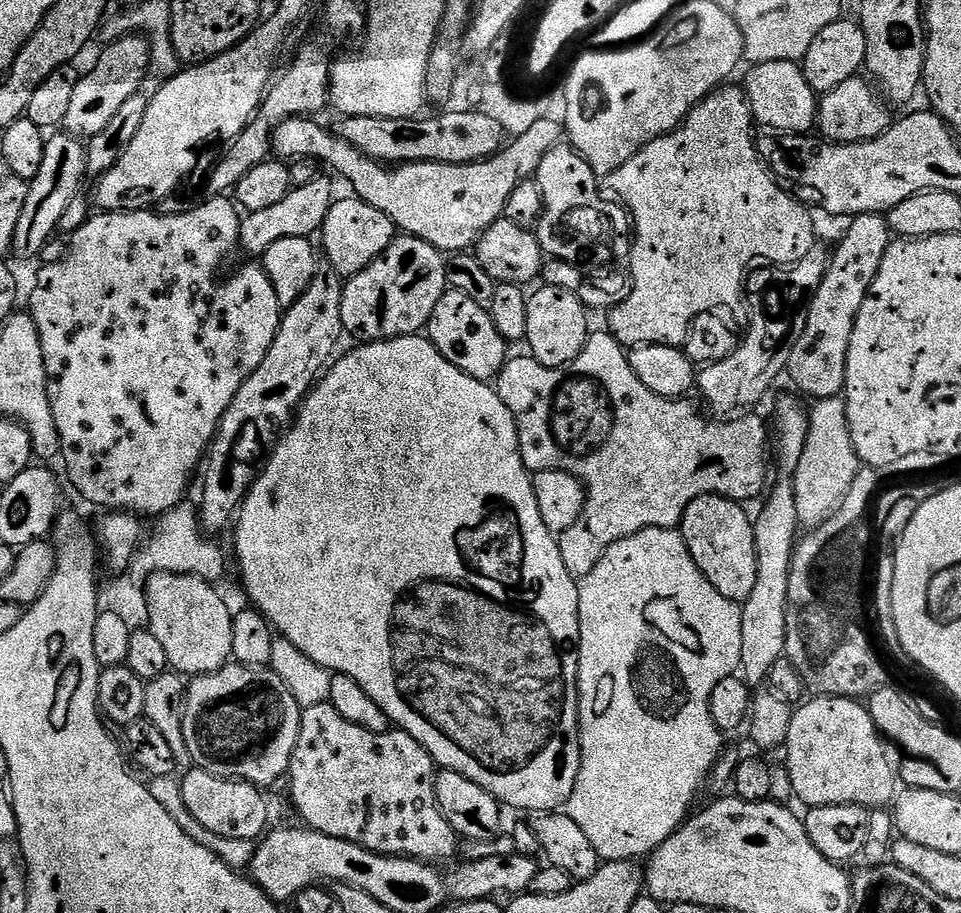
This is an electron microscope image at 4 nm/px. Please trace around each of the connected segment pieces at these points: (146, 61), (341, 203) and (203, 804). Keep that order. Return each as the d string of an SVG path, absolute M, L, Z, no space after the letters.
M127 34L116 40L96 60L96 65L81 75L70 101L70 111L66 114L63 127L77 138L91 138L110 123L110 118L131 96L145 86L144 79L150 73L152 50L149 41L140 34Z
M348 194L345 200L333 199L330 210L324 219L324 225L320 227L318 240L322 245L323 259L324 256L328 259L325 260L327 267L333 268L341 278L347 278L357 276L362 270L366 270L366 266L370 266L370 262L374 262L380 257L388 249L390 242L396 239L397 235L398 229L395 222L386 218L386 214L382 214L382 210L374 210L374 206L370 206L355 195Z
M195 766L187 769L182 776L182 798L186 798L190 814L194 814L194 818L198 818L206 830L214 830L214 834L222 834L222 838L250 838L259 841L269 827L268 800L264 796L267 795L255 784L247 784L244 780L223 780L221 776L212 776Z

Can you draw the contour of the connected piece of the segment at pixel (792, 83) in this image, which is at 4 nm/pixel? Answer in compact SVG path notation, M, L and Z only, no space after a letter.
M779 60L778 62L766 62L757 64L751 69L753 72L748 76L746 83L746 95L748 105L752 108L753 117L765 124L765 129L776 134L794 132L797 134L808 134L816 128L816 113L818 111L818 93L806 82L803 67L791 60Z

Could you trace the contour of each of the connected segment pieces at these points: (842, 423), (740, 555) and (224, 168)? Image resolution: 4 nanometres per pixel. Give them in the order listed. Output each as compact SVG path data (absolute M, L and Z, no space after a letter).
M840 396L815 401L809 411L809 438L793 476L794 501L805 529L819 528L840 508L862 465L850 438L846 400Z
M699 496L686 506L678 525L678 531L706 582L710 582L722 598L737 602L750 598L758 577L754 520L751 515L748 517L744 508L747 507L741 501L725 496Z
M304 44L300 48L300 53L292 60L292 65L285 70L284 73L279 73L278 79L269 87L264 103L260 105L260 111L256 113L250 123L246 126L246 130L238 139L231 141L223 149L224 157L217 162L212 168L212 173L208 176L208 192L209 197L224 196L231 193L235 189L238 182L242 182L242 178L246 178L246 174L250 174L250 170L254 166L258 166L264 160L269 159L273 155L274 149L272 146L272 131L282 122L286 122L295 116L305 118L315 117L316 112L320 112L330 104L330 81L332 78L332 64L328 60L328 48L324 44Z

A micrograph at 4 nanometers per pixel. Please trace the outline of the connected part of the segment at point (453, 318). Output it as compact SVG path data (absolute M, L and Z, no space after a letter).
M451 290L444 292L438 306L434 306L426 336L448 361L458 366L458 370L470 374L470 378L485 382L495 381L510 356L509 345L498 334L498 326L494 326L491 311L485 305L466 298L466 294Z

